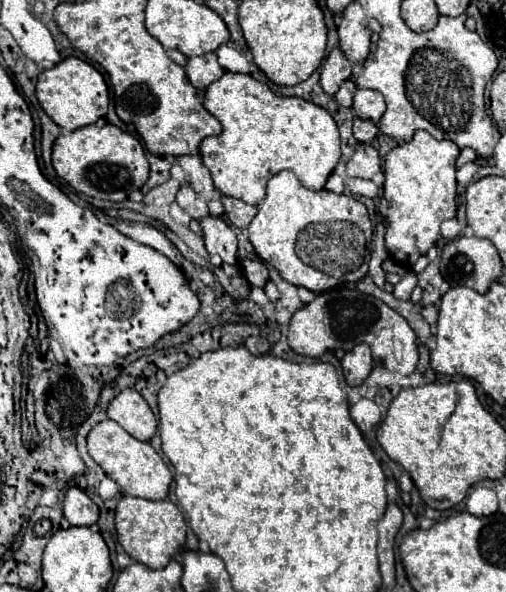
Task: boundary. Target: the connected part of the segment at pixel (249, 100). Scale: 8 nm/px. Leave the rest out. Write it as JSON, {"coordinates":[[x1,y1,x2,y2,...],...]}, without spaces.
{"coordinates":[[225,71,225,75,221,79,217,79,215,83,211,83,207,87,203,105,223,125,221,135,207,137,199,145,203,163,211,171,215,187,223,195,243,199,245,203,251,203,251,205,259,205,265,199,265,185,267,185,269,177,283,169,293,171,307,189,323,189,327,177,333,173,333,169,341,157,339,127,327,109,323,109,311,101,305,101,301,97,279,97,267,85,263,85,261,81,257,81,249,75]]}

